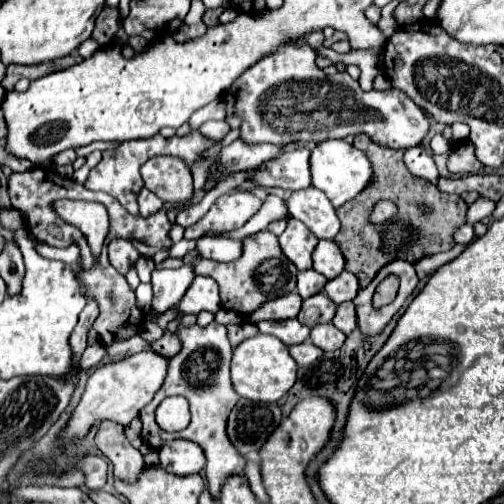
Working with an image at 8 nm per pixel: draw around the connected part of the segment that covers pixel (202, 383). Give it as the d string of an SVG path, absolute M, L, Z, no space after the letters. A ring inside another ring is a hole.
M177 318L175 336L181 340L183 348L177 356L173 356L169 360L169 370L167 370L167 376L165 376L165 382L163 382L161 390L157 390L155 398L141 410L141 420L143 420L141 438L147 444L151 444L153 448L159 448L161 440L165 440L165 434L169 434L169 432L163 432L157 426L157 422L153 418L155 408L167 396L185 396L191 404L189 428L185 428L177 434L171 434L171 436L193 440L195 444L199 444L203 448L205 458L207 458L207 464L205 464L207 490L217 500L219 494L221 494L221 486L225 484L225 478L229 478L229 474L243 474L243 470L245 470L245 458L235 450L235 446L229 442L229 436L225 434L225 422L229 418L229 410L239 400L239 394L233 390L233 382L231 382L231 374L229 374L233 348L227 340L225 326L215 322L215 320L209 326L203 328L199 324L185 326L181 322L181 318Z

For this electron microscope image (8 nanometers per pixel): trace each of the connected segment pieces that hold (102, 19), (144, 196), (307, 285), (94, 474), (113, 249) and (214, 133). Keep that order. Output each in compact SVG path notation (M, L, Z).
M103 8L103 12L97 16L95 20L95 30L93 30L93 38L105 46L111 44L115 40L115 32L119 28L119 12L113 8Z
M145 188L139 190L137 204L139 204L139 214L143 218L147 218L147 216L151 216L151 214L155 214L155 212L159 212L163 208L163 202L157 196L153 196L149 190L145 190Z
M309 268L305 272L299 272L299 276L297 276L297 292L305 300L305 298L321 292L323 286L325 286L325 282L327 282L325 276L321 276L319 272L315 272L315 270Z
M87 456L79 468L85 472L87 476L87 488L91 490L99 490L105 486L107 482L107 462L99 456Z
M113 238L109 242L109 262L117 268L117 272L125 274L133 262L139 258L139 252L125 238Z
M221 120L221 122L205 122L201 128L199 128L199 132L203 134L203 136L207 136L207 138L211 138L211 140L223 140L227 134L229 134L229 124L225 122L225 120Z

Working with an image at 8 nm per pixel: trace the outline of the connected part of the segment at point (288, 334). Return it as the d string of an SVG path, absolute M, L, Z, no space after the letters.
M261 320L255 322L257 330L263 334L271 334L277 336L285 346L293 346L293 344L303 344L309 338L309 328L303 326L299 320Z

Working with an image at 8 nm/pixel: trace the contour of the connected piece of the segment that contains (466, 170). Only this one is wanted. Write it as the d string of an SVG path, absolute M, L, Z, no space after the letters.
M469 140L457 142L447 158L447 168L451 174L477 174L483 164L473 154L473 144Z

